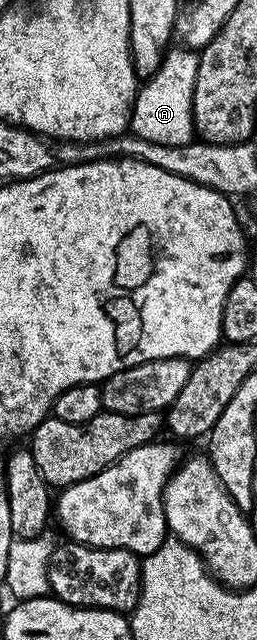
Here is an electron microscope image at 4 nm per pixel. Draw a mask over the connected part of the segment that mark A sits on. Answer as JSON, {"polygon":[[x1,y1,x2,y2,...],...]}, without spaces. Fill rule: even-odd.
{"polygon":[[182,44,176,47,176,50,175,47,168,49,155,75,138,87,135,102,131,105,130,133,153,144,176,146,192,141,196,137,193,92,197,84,199,55]]}

